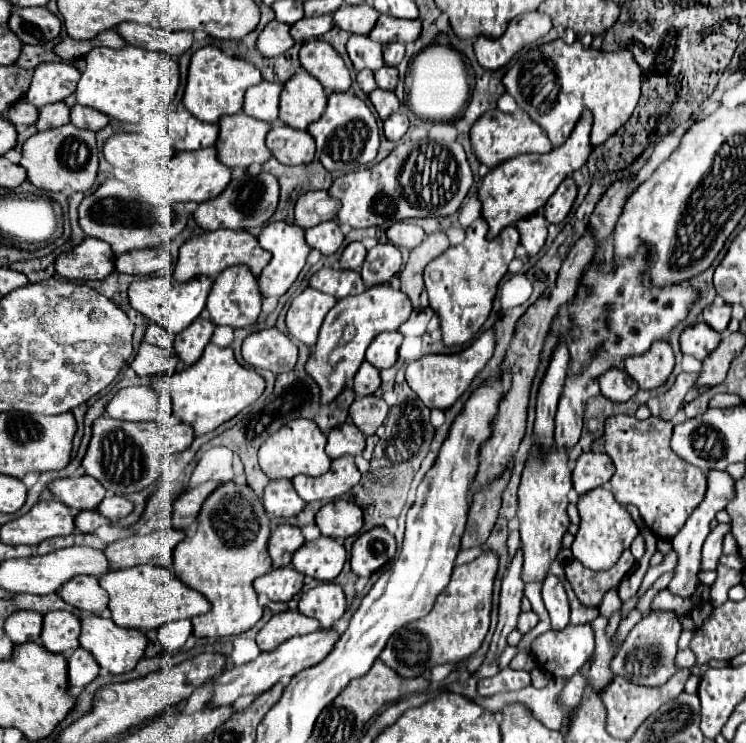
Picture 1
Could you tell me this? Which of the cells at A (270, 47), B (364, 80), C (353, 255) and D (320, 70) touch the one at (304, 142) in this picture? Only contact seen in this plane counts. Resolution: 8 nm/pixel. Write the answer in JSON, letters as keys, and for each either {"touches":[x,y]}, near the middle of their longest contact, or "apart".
{"A":"apart","B":"apart","C":"apart","D":"apart"}

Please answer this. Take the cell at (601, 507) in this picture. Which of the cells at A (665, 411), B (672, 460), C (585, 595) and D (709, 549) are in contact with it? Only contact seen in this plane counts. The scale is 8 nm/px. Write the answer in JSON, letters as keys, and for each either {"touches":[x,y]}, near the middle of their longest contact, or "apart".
{"A":"apart","B":{"touches":[614,497]},"C":{"touches":[600,570]},"D":"apart"}

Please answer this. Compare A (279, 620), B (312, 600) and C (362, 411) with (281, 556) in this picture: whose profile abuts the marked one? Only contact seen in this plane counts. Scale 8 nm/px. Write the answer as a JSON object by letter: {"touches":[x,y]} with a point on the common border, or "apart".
{"A":"apart","B":"apart","C":"apart"}

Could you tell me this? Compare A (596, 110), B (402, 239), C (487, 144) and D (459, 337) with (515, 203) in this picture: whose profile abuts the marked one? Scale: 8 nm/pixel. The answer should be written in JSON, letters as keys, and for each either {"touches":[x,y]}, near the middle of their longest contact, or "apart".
{"A":{"touches":[575,126]},"B":"apart","C":{"touches":[521,154]},"D":{"touches":[486,229]}}

